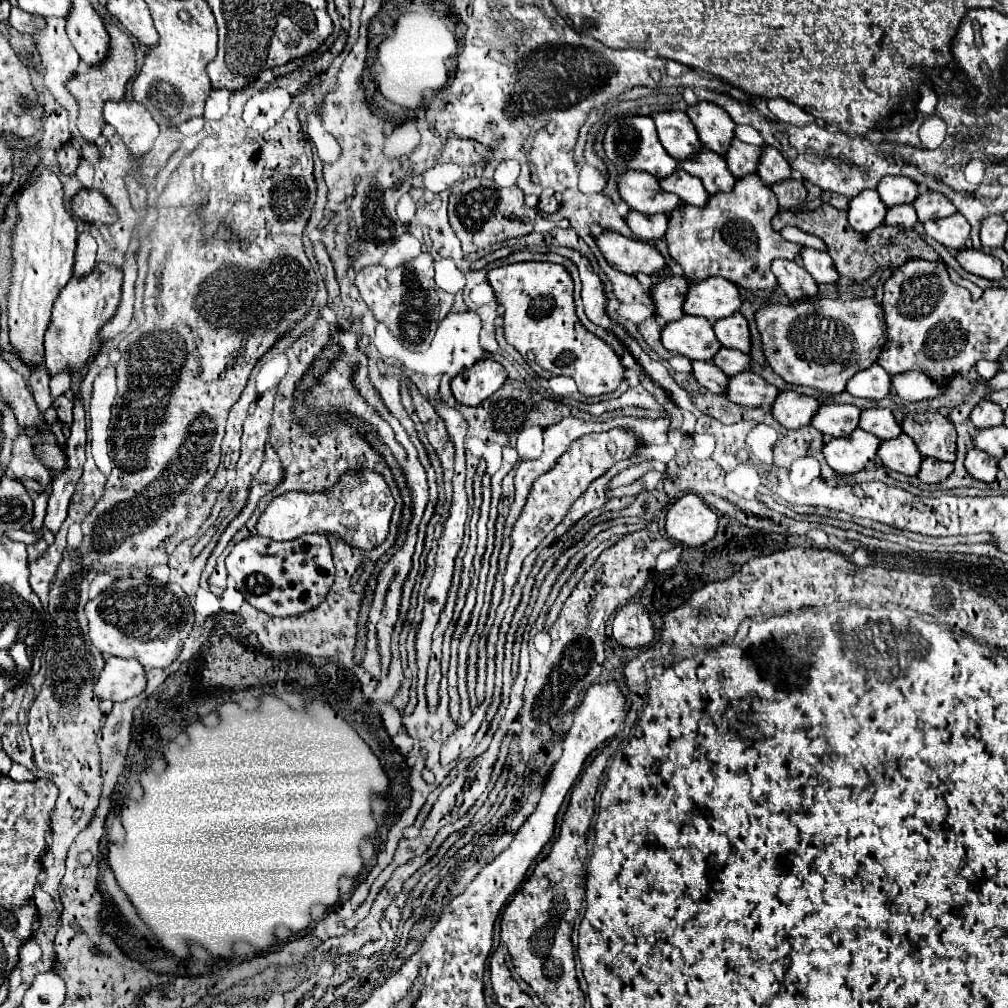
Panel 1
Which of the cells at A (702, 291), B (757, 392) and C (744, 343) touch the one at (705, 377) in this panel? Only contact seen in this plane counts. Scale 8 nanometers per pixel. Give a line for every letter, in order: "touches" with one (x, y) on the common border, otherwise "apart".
A: apart
B: touches (728, 385)
C: apart

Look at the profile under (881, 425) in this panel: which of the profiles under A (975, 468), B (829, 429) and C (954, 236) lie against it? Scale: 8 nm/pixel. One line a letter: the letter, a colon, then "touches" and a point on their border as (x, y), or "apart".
A: apart
B: touches (859, 418)
C: apart

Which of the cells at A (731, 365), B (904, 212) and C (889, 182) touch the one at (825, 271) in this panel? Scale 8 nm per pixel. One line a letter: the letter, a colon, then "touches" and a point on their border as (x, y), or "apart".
A: apart
B: apart
C: apart

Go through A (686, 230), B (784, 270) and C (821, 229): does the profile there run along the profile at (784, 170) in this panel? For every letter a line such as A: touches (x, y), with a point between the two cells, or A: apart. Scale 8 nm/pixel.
A: touches (762, 181)
B: apart
C: apart

